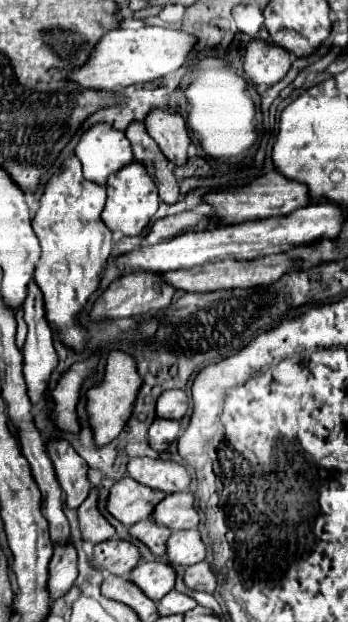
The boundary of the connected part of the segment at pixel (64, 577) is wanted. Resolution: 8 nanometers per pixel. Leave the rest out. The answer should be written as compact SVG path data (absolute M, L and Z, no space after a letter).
M68 541L66 545L62 543L54 545L54 555L48 571L50 571L50 579L48 579L50 597L56 599L64 595L74 585L74 579L78 577L78 553L72 541Z

